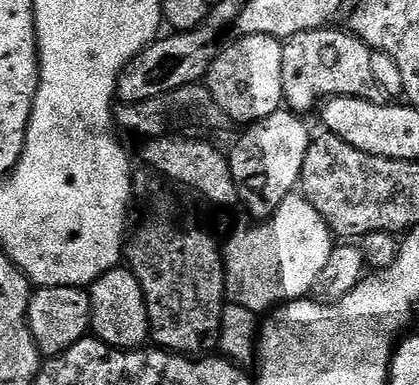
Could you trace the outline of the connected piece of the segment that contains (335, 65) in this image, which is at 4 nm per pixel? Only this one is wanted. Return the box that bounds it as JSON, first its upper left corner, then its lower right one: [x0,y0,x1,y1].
[282,25,390,113]

